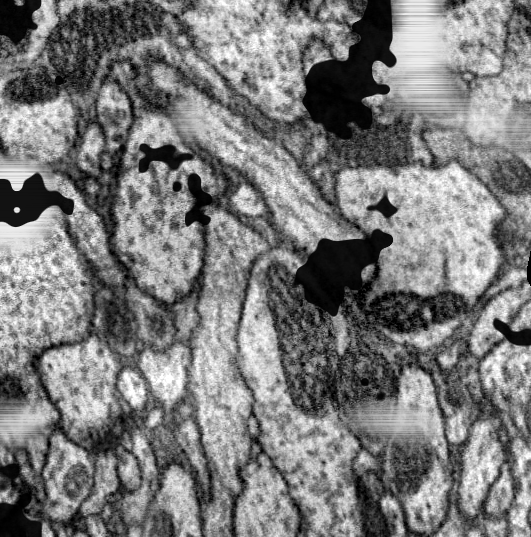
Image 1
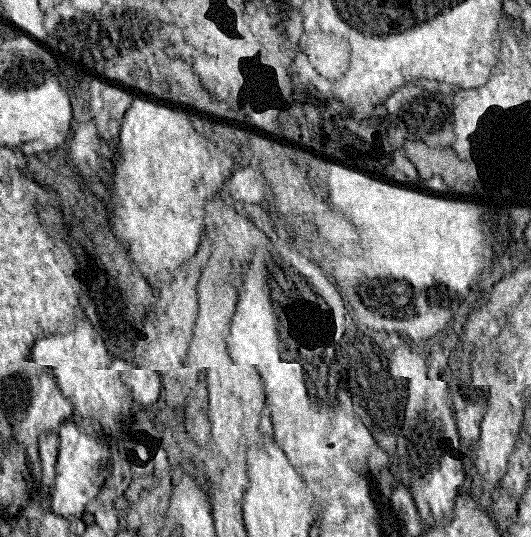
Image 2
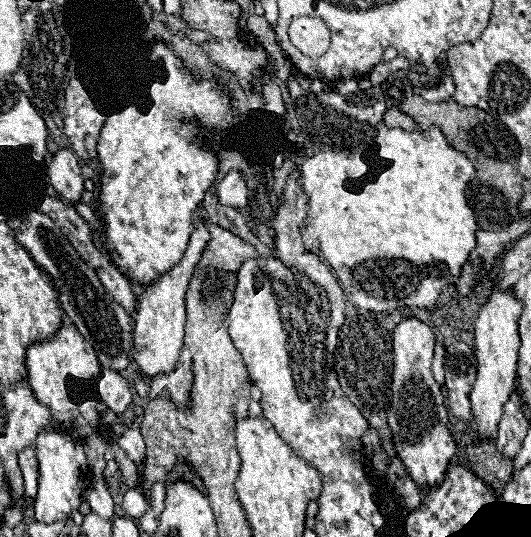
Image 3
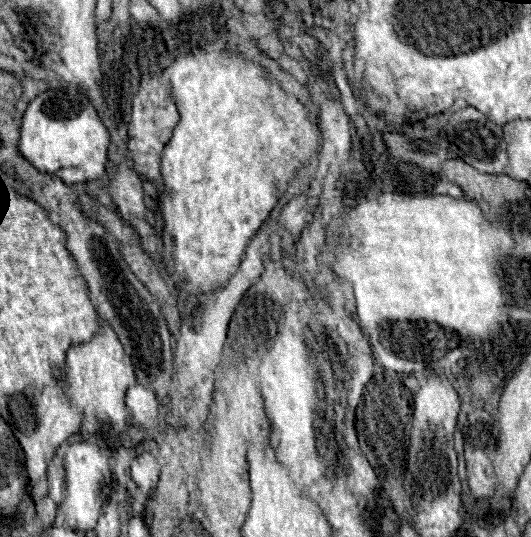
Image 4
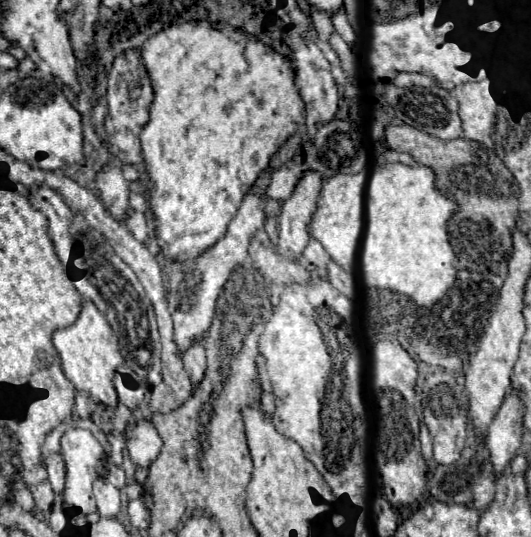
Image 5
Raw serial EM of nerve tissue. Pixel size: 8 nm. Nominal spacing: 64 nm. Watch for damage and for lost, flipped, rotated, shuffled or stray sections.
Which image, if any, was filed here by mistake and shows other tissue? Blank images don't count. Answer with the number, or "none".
none

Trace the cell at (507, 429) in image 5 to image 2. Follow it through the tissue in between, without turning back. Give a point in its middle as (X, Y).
(516, 481)

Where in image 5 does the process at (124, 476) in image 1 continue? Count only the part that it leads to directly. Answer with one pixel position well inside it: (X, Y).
(147, 443)

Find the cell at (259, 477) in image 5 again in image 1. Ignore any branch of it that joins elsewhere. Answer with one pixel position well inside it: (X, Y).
(266, 520)

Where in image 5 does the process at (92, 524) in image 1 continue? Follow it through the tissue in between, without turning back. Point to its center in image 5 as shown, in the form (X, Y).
(108, 496)

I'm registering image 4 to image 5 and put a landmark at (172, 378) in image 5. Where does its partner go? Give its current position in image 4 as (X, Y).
(180, 399)

